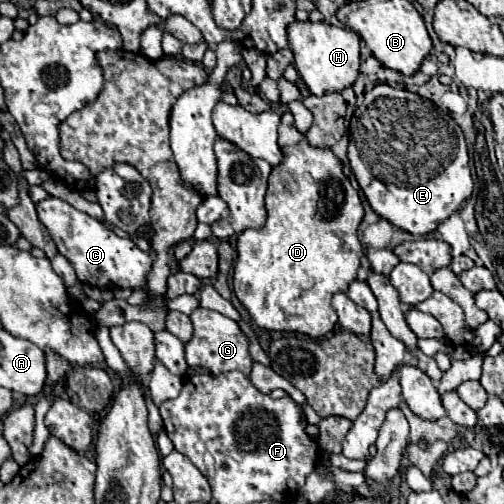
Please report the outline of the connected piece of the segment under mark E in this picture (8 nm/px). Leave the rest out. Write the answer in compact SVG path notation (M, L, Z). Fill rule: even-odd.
M378 83L366 95L382 95L382 113L370 113L368 101L364 101L370 123L360 123L352 117L350 167L370 207L382 219L412 235L428 235L472 195L474 181L464 133L450 113L406 89Z

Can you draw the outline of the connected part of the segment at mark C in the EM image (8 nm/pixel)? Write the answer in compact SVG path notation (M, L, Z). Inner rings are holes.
M48 197L36 205L38 209L38 219L42 225L48 229L52 235L58 251L68 257L72 263L78 281L84 285L92 285L98 289L146 289L146 279L152 269L154 259L152 257L140 257L140 247L136 241L144 237L152 225L146 223L138 227L136 235L130 237L120 237L114 231L106 229L104 223L92 219L90 215L74 209L70 203L58 199L58 197Z

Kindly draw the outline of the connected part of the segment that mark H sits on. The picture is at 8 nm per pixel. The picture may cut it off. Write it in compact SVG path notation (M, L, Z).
M296 21L288 27L288 45L302 81L314 95L342 91L350 87L360 73L360 37L352 29L332 27L324 21Z

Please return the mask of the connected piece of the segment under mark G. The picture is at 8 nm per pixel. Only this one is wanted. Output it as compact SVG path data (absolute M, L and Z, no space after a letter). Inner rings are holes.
M198 307L190 313L190 319L194 323L194 337L190 343L186 343L186 363L192 367L204 367L212 375L220 375L226 371L242 371L250 373L252 369L252 357L248 353L248 339L240 331L238 323L230 317L210 311L204 307Z

